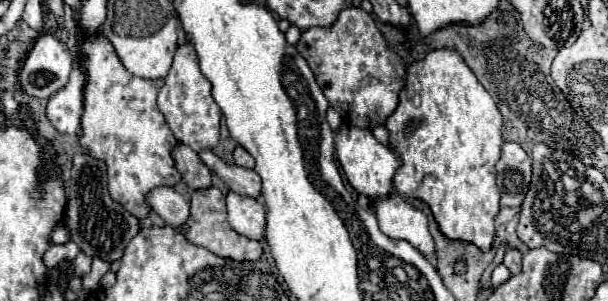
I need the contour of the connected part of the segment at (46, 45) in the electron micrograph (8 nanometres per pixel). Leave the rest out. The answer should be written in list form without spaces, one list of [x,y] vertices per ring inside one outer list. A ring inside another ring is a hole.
[[[41,34],[27,54],[19,72],[19,84],[31,98],[49,98],[67,86],[71,76],[71,54],[51,34]]]

